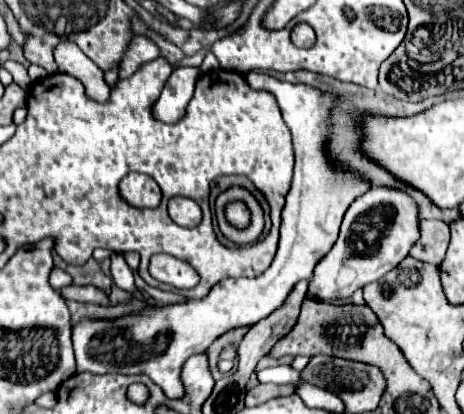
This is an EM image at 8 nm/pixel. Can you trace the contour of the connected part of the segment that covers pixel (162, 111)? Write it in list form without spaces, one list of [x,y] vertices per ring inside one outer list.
[[[194,67],[174,69],[174,73],[166,81],[160,97],[152,107],[152,115],[168,125],[178,123],[186,113],[186,105],[192,99],[198,77],[200,77],[200,69]]]

